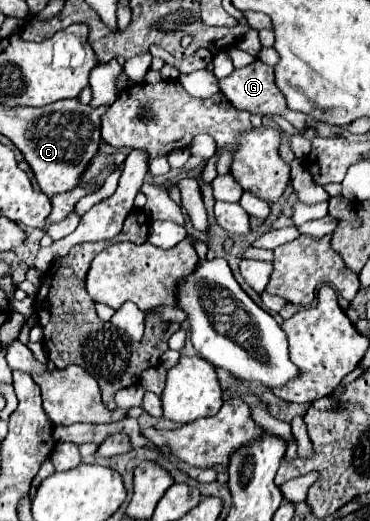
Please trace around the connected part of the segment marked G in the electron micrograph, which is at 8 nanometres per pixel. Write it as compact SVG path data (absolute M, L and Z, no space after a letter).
M260 59L248 67L242 69L234 69L232 75L220 79L220 89L224 91L224 95L228 97L228 101L238 107L238 109L246 109L250 113L258 113L258 115L280 115L286 121L290 121L298 131L304 129L306 125L306 115L298 113L298 111L288 111L286 109L286 101L284 95L278 91L278 87L274 85L274 71L270 65L262 63Z

